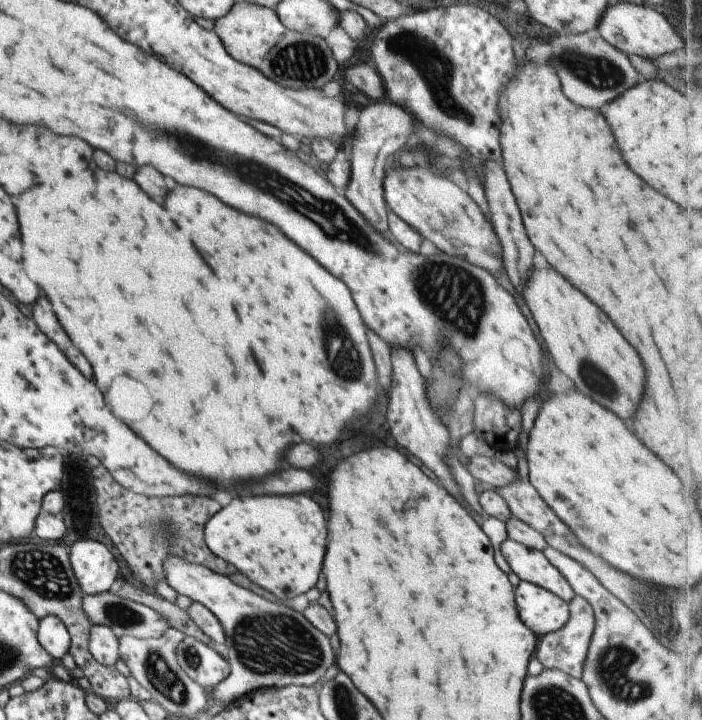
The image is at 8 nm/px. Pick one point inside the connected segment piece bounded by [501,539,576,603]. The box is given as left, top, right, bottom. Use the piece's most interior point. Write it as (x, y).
(531, 565)

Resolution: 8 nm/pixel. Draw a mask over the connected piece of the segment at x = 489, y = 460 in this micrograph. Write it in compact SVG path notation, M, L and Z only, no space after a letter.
M471 456L466 470L489 488L504 488L518 480L518 468L506 466L501 460L487 456Z

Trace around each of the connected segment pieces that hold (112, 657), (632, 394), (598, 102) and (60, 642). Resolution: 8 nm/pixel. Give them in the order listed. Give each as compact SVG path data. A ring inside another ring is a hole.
M91 624L88 648L100 664L115 666L118 662L119 638L104 624Z
M534 268L526 280L522 298L558 370L574 382L578 392L618 414L632 430L632 414L644 386L644 366L612 320L552 268Z
M597 30L568 36L550 33L550 38L545 41L550 46L547 62L558 74L564 96L578 106L598 110L642 80L641 74L634 69L627 54L608 44Z
M48 614L39 619L37 636L40 644L48 651L48 654L52 655L53 659L61 660L69 652L70 633L62 624L62 620L56 618L54 614Z

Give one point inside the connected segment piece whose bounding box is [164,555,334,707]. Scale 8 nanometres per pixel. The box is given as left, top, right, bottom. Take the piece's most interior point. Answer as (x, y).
(270, 645)

